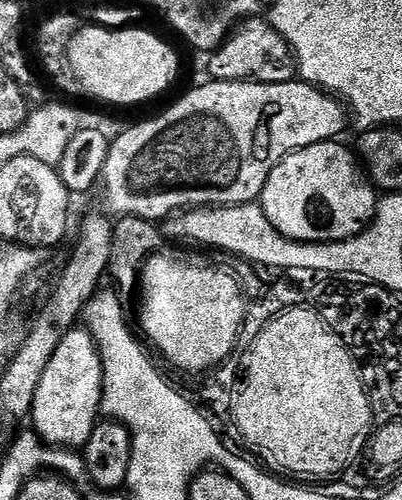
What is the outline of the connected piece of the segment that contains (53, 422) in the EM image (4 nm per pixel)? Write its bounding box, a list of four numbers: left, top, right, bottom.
[30,326,103,450]

